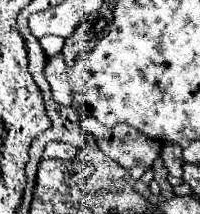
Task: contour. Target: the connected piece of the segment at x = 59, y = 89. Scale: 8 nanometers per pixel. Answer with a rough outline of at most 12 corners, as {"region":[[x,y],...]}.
{"region":[[61,53],[47,59],[43,75],[53,99],[73,105]]}

